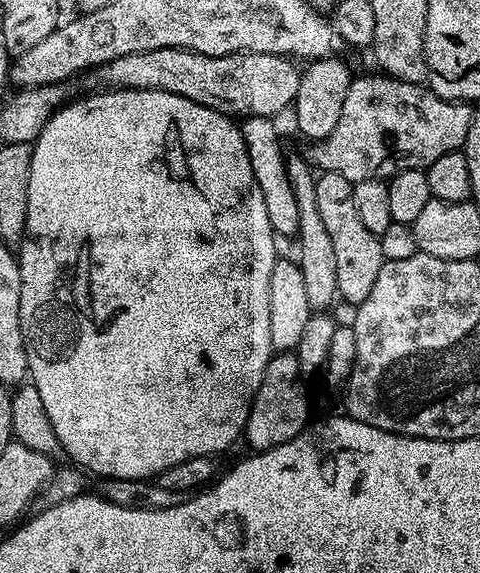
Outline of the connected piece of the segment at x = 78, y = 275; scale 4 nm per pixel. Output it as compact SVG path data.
M101 89L98 95L89 95L86 99L66 102L58 107L45 127L32 144L31 181L27 185L27 225L25 239L19 248L21 265L21 296L19 297L19 325L23 333L23 345L27 353L29 366L28 378L39 389L39 397L43 401L43 409L47 409L47 418L51 421L51 429L55 429L55 437L59 437L62 452L70 455L72 462L86 472L94 471L97 477L107 479L148 479L156 480L167 469L179 465L182 461L191 461L191 457L217 457L236 439L242 438L247 417L251 413L251 405L255 393L265 376L265 370L274 354L271 345L271 309L269 308L269 290L271 289L271 269L277 264L278 240L271 229L271 221L267 217L267 205L263 205L263 189L259 189L259 181L255 181L255 173L251 173L251 157L247 157L247 149L243 141L240 126L222 111L207 109L195 101L187 101L187 97L179 97L175 93L162 91L131 91L128 89Z

